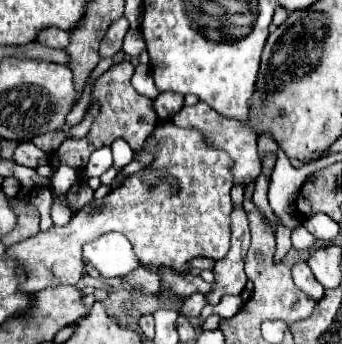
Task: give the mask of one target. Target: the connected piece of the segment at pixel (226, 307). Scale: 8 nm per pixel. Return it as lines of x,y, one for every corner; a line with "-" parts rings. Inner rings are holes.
225,295
217,305
207,305
202,311
200,318
202,324
212,314
219,315
221,318
230,318
242,308
244,302
240,296

